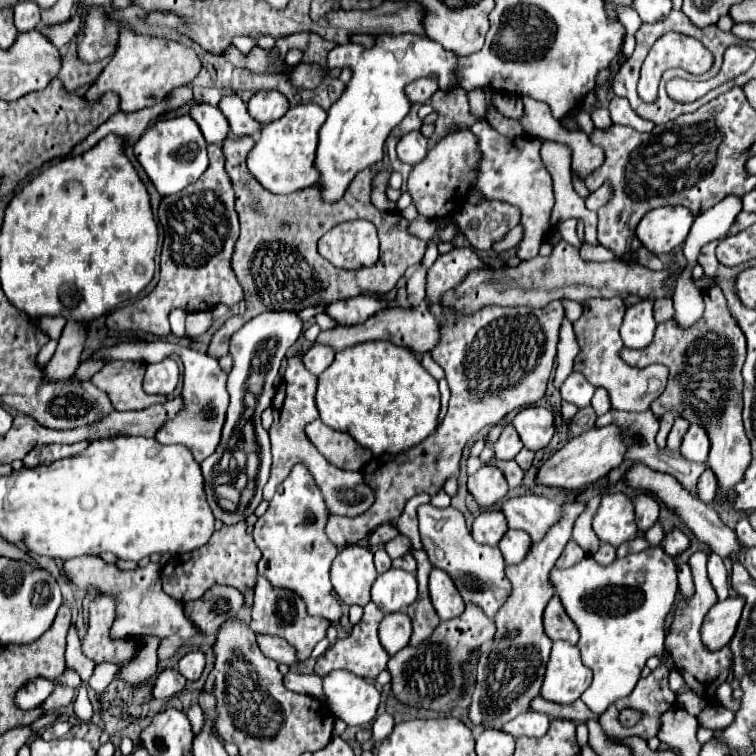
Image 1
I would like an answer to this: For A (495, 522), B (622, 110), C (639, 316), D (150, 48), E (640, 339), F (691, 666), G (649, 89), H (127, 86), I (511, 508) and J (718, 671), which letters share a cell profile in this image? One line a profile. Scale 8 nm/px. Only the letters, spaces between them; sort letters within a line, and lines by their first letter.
A
B
C E
D H
F J
G
I

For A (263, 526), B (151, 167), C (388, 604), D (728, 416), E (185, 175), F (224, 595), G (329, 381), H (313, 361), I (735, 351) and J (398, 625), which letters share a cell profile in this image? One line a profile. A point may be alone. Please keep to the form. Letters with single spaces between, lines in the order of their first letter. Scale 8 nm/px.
A
B E
C
D I
F
G
H
J

